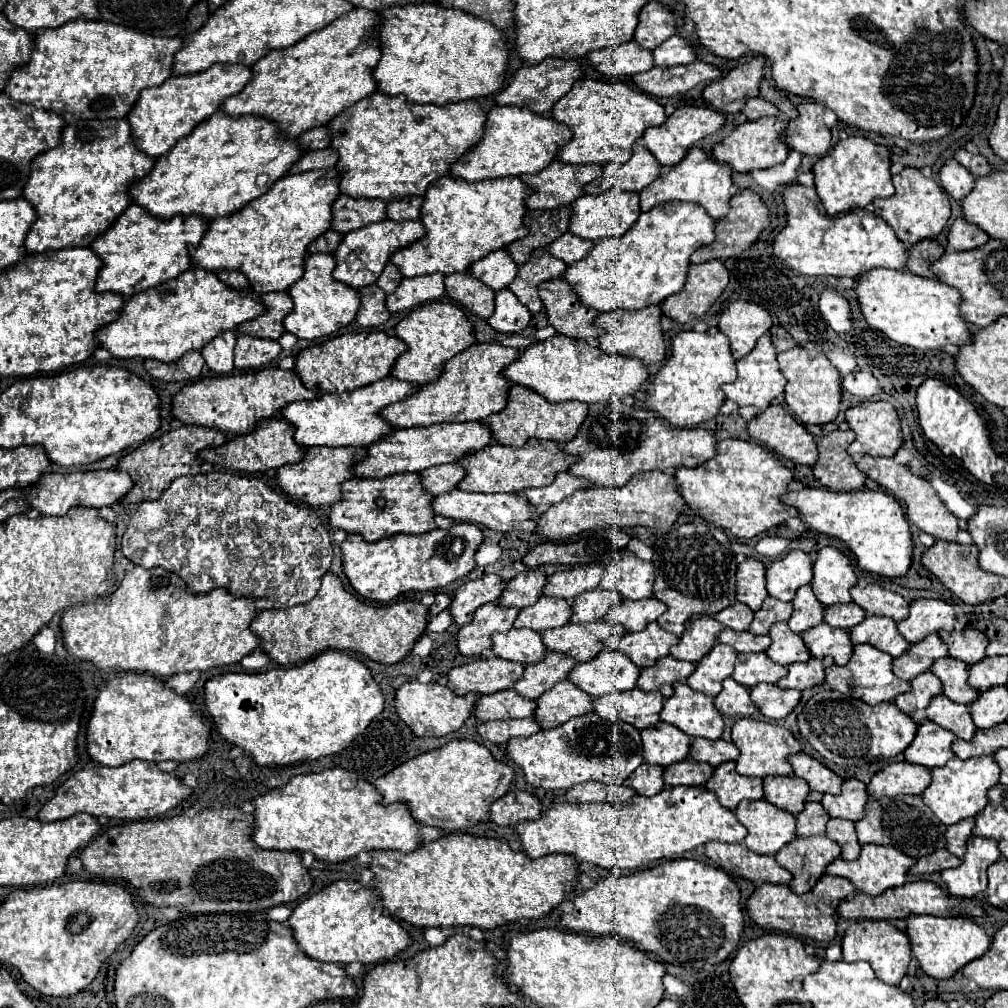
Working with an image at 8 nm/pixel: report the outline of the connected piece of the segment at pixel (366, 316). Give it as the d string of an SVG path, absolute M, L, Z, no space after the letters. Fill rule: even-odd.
M368 285L358 293L362 299L362 307L358 311L356 323L360 327L378 327L390 319L390 311L386 309L386 293L378 285Z

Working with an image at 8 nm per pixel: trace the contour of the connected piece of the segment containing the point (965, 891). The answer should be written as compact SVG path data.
M972 837L968 841L968 851L962 859L962 865L956 869L942 871L942 881L950 895L962 897L962 899L974 899L984 893L988 877L986 869L994 861L998 861L1000 851L996 845L996 839L986 837Z

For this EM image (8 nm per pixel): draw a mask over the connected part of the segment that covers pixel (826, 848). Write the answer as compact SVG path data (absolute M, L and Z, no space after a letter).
M798 837L792 843L784 845L774 857L778 865L788 869L794 879L790 881L790 889L798 895L814 889L816 881L826 873L826 867L832 859L840 857L840 845L832 839L824 837Z

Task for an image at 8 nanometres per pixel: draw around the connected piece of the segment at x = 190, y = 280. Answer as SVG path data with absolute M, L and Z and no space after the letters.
M196 267L182 273L178 279L136 293L126 301L122 315L96 333L96 339L104 349L120 359L142 357L170 363L186 351L202 349L218 333L236 329L240 323L250 321L264 311L264 303L252 289L248 289L248 293L228 289L216 273Z

